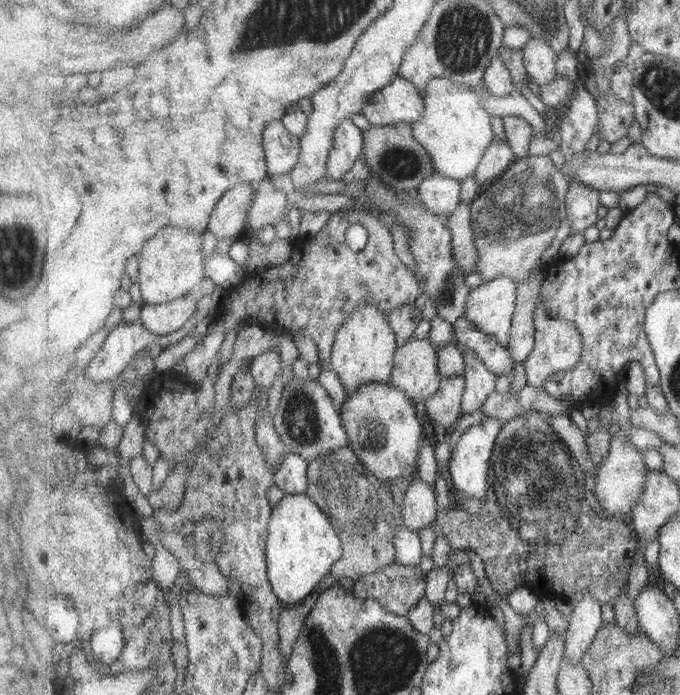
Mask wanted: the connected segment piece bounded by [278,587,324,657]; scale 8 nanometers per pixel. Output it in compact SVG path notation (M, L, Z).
M318 587L299 606L281 611L278 621L280 624L280 648L283 650L283 656L290 657L293 654L293 648L301 637L301 630L305 626L307 617L323 591Z

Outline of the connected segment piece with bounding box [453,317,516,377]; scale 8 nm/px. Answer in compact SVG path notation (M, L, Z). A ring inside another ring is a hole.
M462 317L455 322L455 342L459 348L467 347L480 356L495 375L507 377L514 374L515 363L509 347L502 345L497 337L479 329L468 318Z

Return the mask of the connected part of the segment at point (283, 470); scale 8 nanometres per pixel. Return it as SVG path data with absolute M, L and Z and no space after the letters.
M287 452L276 471L276 485L286 495L307 494L309 486L309 466L303 456Z

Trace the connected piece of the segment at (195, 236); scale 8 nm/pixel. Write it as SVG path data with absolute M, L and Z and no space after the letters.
M168 226L160 230L139 254L138 284L144 304L167 304L198 291L205 276L203 231Z

